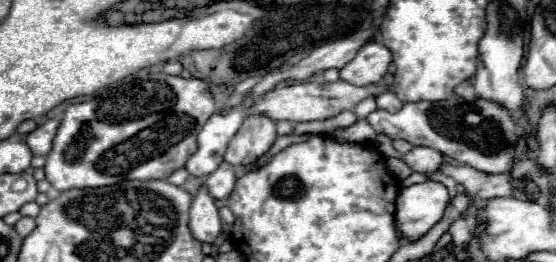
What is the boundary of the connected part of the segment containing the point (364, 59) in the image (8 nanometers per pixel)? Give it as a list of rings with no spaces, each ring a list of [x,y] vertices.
[[[369,42],[357,56],[341,70],[341,80],[355,86],[367,86],[379,82],[389,68],[391,52],[381,42]]]

